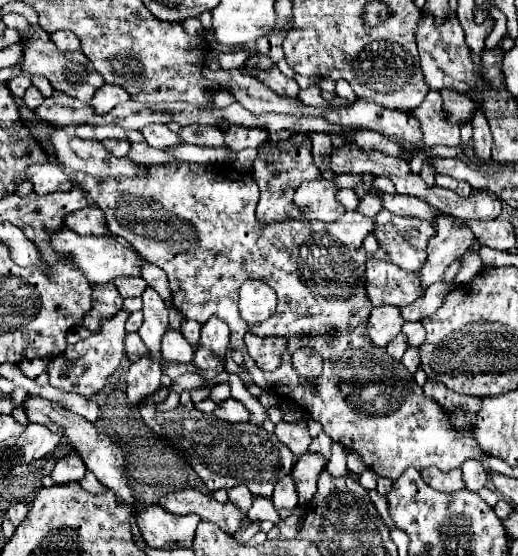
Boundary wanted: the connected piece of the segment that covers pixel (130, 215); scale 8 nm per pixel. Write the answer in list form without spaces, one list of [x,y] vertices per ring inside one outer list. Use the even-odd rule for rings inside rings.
[[[181,162],[151,166],[147,176],[133,178],[133,182],[127,184],[131,194],[115,196],[105,182],[99,182],[99,188],[95,186],[91,196],[95,196],[95,202],[103,208],[111,232],[125,238],[143,256],[143,260],[167,272],[173,306],[185,318],[193,318],[199,324],[205,324],[209,316],[225,320],[231,330],[231,344],[243,352],[245,332],[253,332],[255,336],[283,336],[287,342],[293,342],[293,346],[311,346],[321,350],[327,360],[319,378],[305,382],[291,368],[291,360],[283,360],[279,370],[267,372],[267,390],[271,392],[273,388],[275,394],[283,400],[293,400],[301,410],[313,416],[313,420],[323,424],[323,430],[331,440],[341,442],[347,450],[357,452],[365,466],[377,476],[397,480],[409,466],[417,470],[437,466],[439,470],[449,472],[453,468],[461,468],[467,458],[483,460],[491,456],[479,448],[473,436],[453,428],[443,406],[423,394],[401,360],[389,358],[385,350],[371,344],[371,338],[367,336],[367,318],[373,306],[365,290],[367,254],[363,248],[365,236],[375,228],[371,218],[359,212],[345,212],[343,220],[337,220],[335,224],[311,224],[297,218],[273,224],[259,222],[255,216],[255,206],[259,202],[257,182],[251,178],[251,174],[237,174],[229,166],[217,164]],[[245,280],[261,280],[277,294],[279,308],[275,316],[259,324],[259,330],[255,330],[255,326],[247,326],[237,310],[239,286]]]

